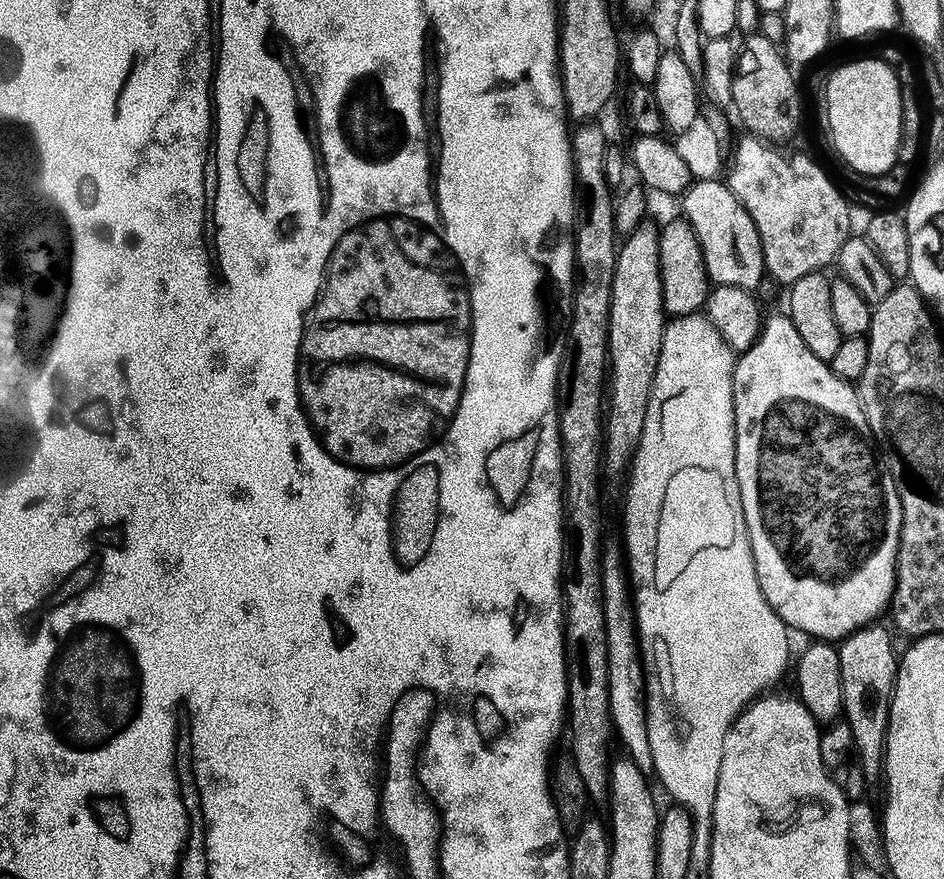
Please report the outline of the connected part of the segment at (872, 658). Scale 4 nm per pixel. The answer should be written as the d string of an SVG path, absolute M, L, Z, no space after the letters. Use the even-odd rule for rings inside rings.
M873 622L867 628L851 632L838 644L841 660L842 698L844 699L842 716L850 726L850 730L854 730L854 742L860 755L860 765L864 771L864 779L868 782L879 781L884 770L884 747L888 733L890 702L892 701L892 691L896 685L896 669L898 667L898 657L891 649L893 633L887 627L884 629L882 625L883 623Z

